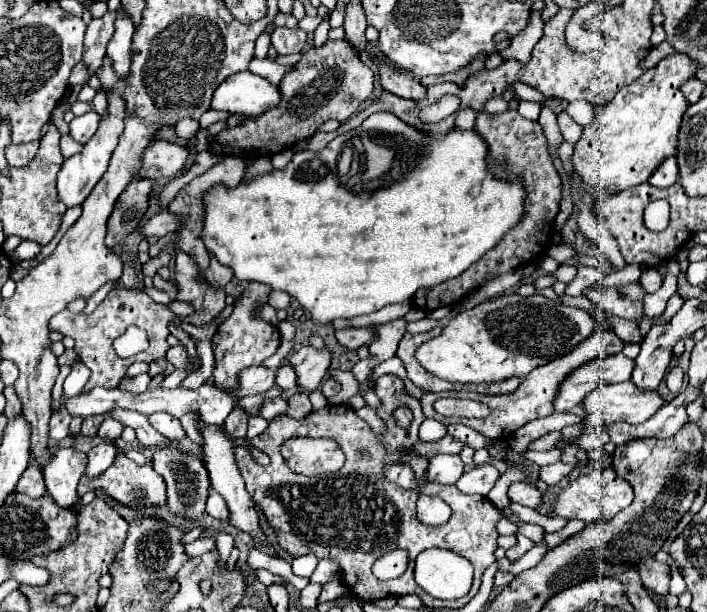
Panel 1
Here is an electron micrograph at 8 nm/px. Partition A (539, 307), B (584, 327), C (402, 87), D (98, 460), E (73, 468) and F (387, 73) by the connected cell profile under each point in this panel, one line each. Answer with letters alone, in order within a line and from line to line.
A B
C F
D
E

